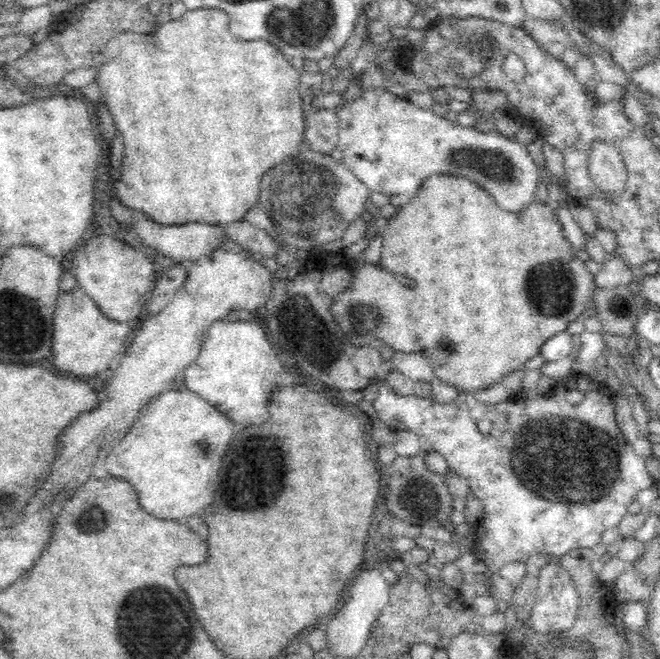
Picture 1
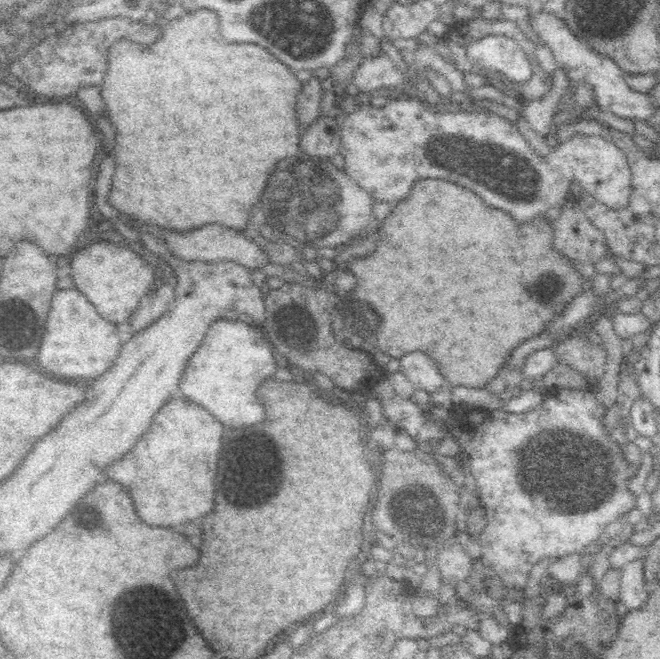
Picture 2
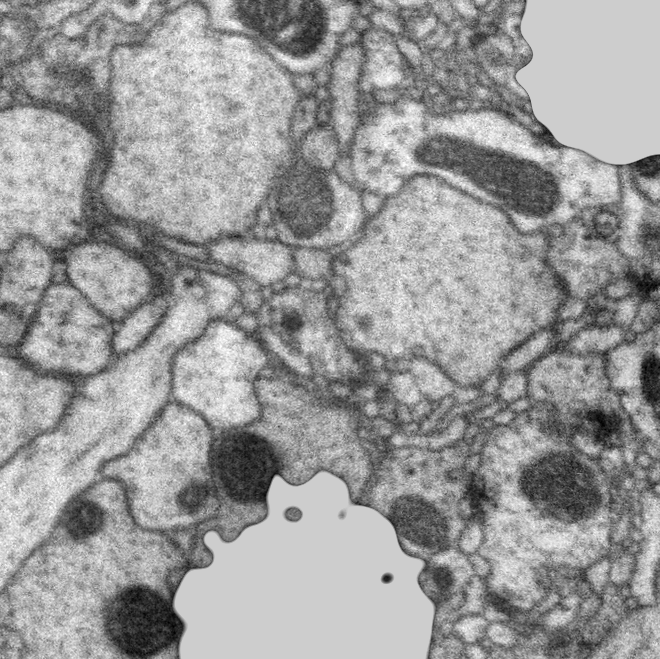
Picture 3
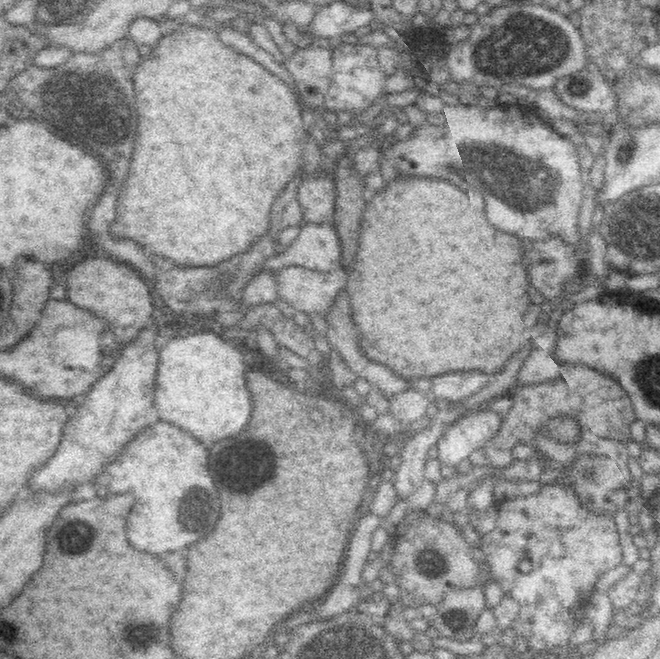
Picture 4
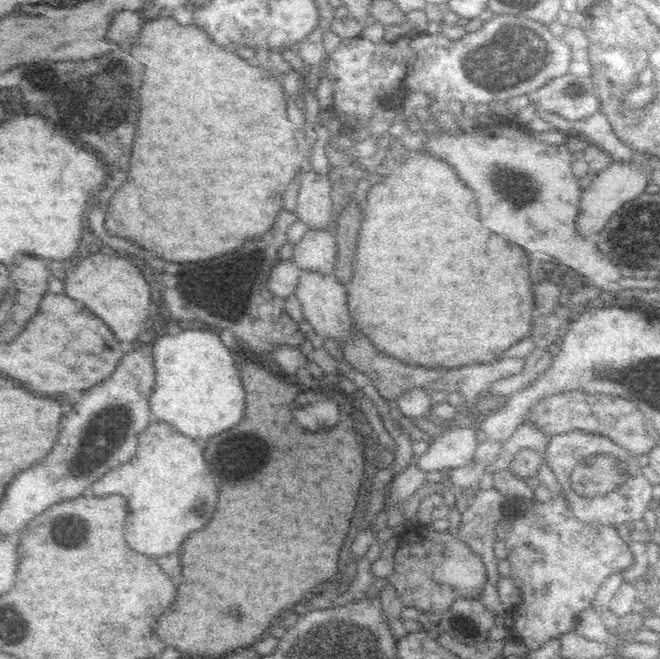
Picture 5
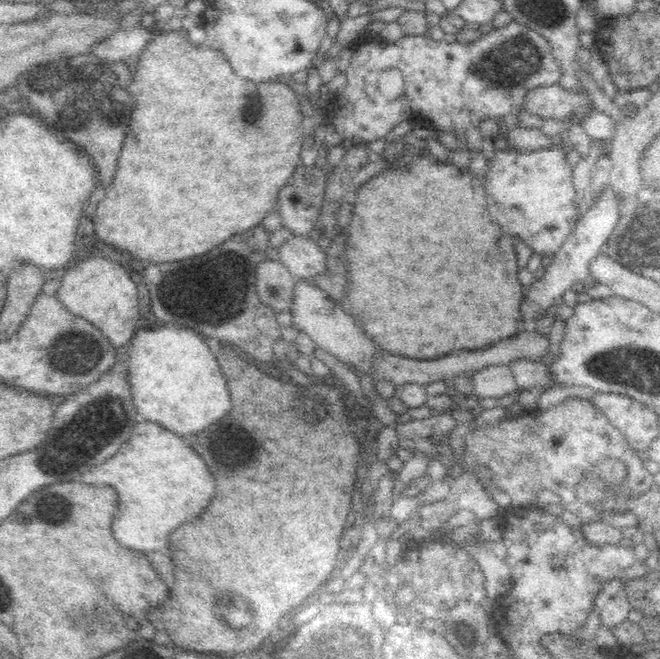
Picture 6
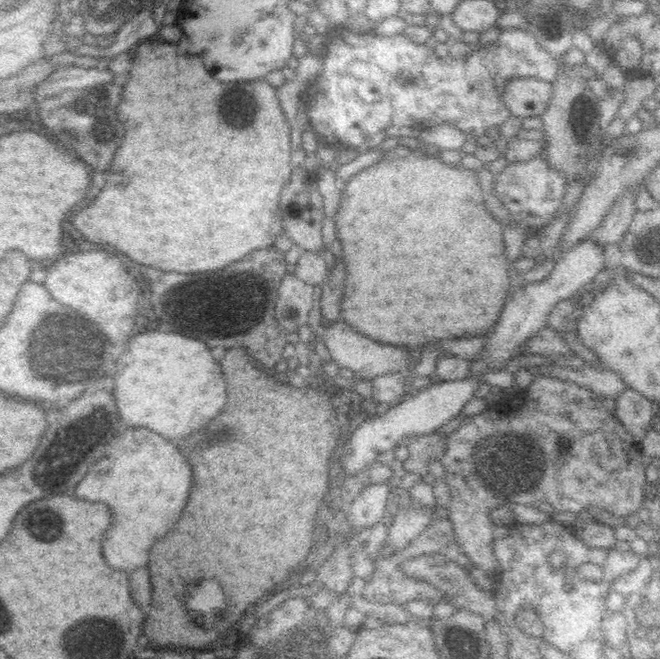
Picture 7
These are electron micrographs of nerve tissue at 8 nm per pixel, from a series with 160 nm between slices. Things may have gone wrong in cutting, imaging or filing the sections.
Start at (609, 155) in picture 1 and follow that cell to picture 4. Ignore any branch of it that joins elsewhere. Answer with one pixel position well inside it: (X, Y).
(531, 178)

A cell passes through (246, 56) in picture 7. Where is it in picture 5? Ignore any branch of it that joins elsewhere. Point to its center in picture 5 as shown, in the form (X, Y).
(239, 16)

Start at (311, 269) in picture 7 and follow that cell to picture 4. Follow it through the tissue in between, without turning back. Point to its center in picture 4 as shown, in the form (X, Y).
(318, 247)

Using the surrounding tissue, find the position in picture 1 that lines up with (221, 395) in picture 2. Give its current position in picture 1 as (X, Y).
(221, 395)

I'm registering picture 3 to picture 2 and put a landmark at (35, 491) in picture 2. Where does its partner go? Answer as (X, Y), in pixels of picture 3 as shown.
(36, 485)

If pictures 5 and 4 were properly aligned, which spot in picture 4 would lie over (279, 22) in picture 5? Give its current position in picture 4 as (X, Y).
(291, 34)

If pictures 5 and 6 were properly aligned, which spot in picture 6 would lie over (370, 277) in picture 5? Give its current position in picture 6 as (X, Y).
(364, 277)

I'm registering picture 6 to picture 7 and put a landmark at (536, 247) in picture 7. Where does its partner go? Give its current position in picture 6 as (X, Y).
(536, 252)

